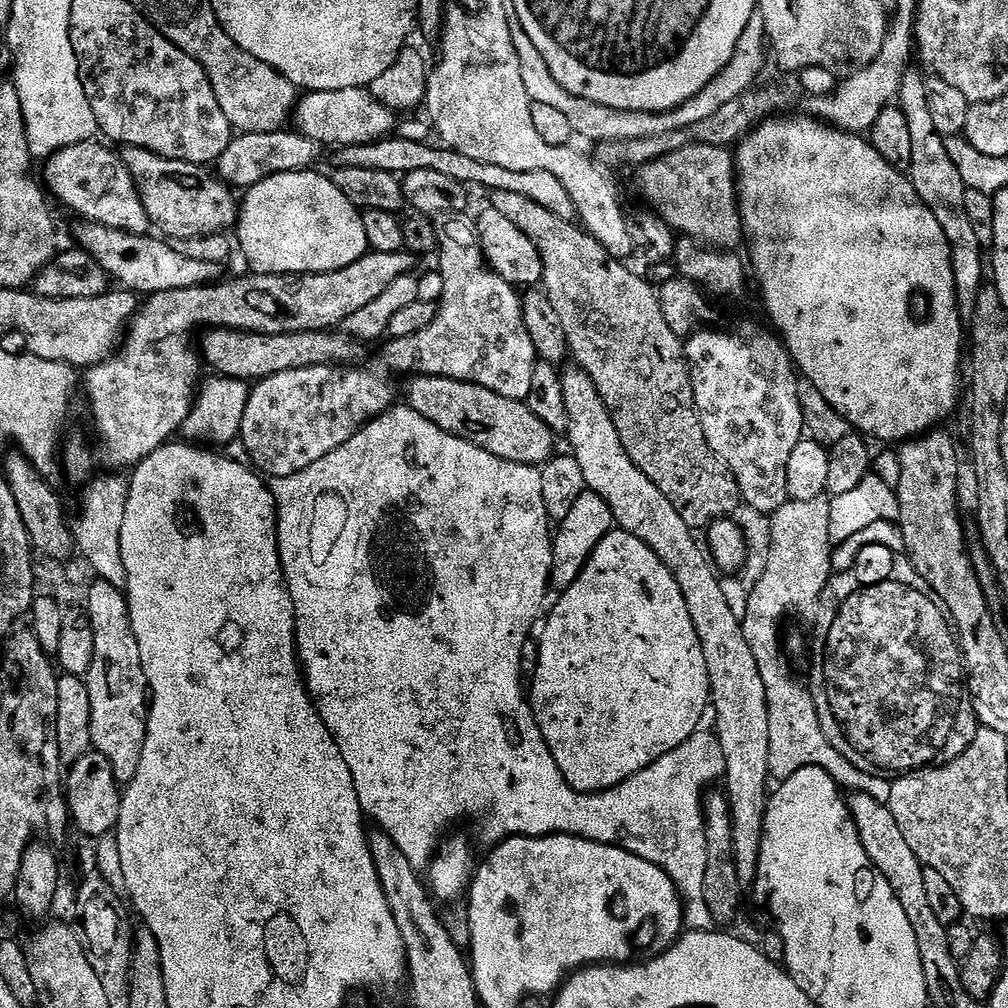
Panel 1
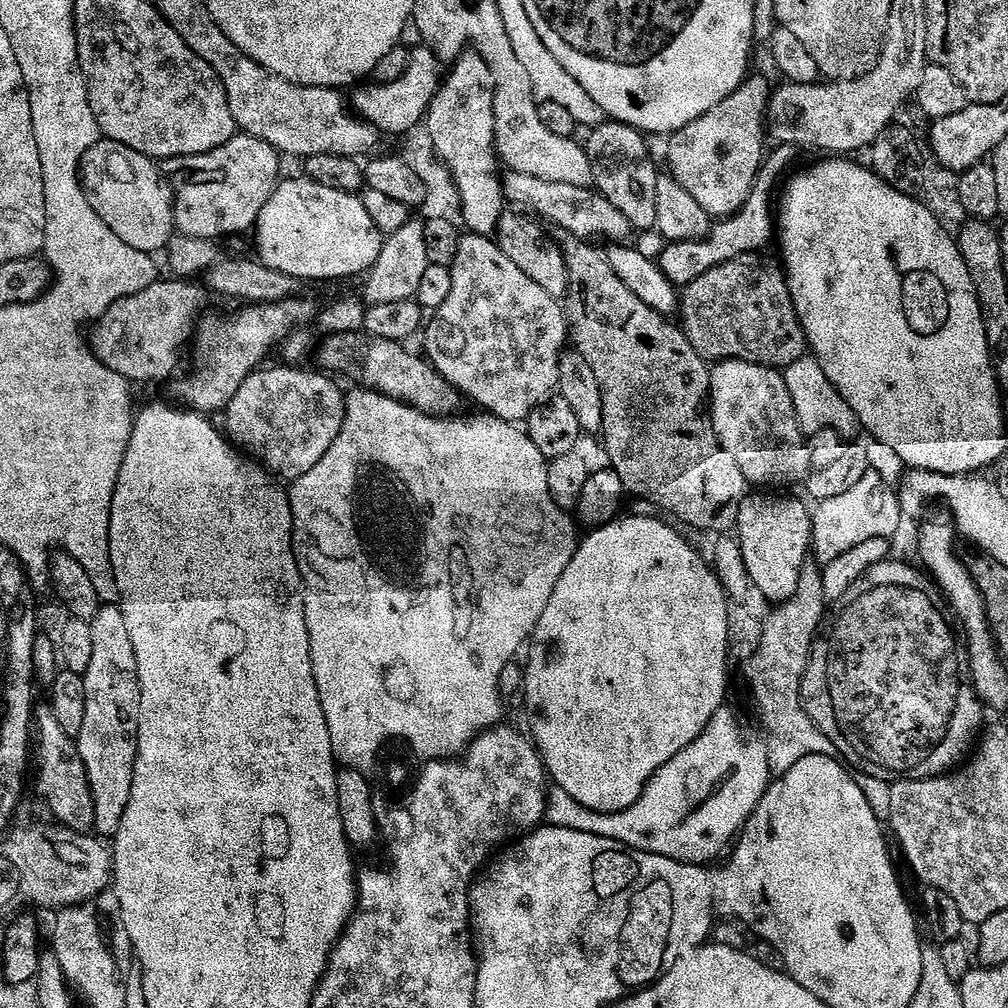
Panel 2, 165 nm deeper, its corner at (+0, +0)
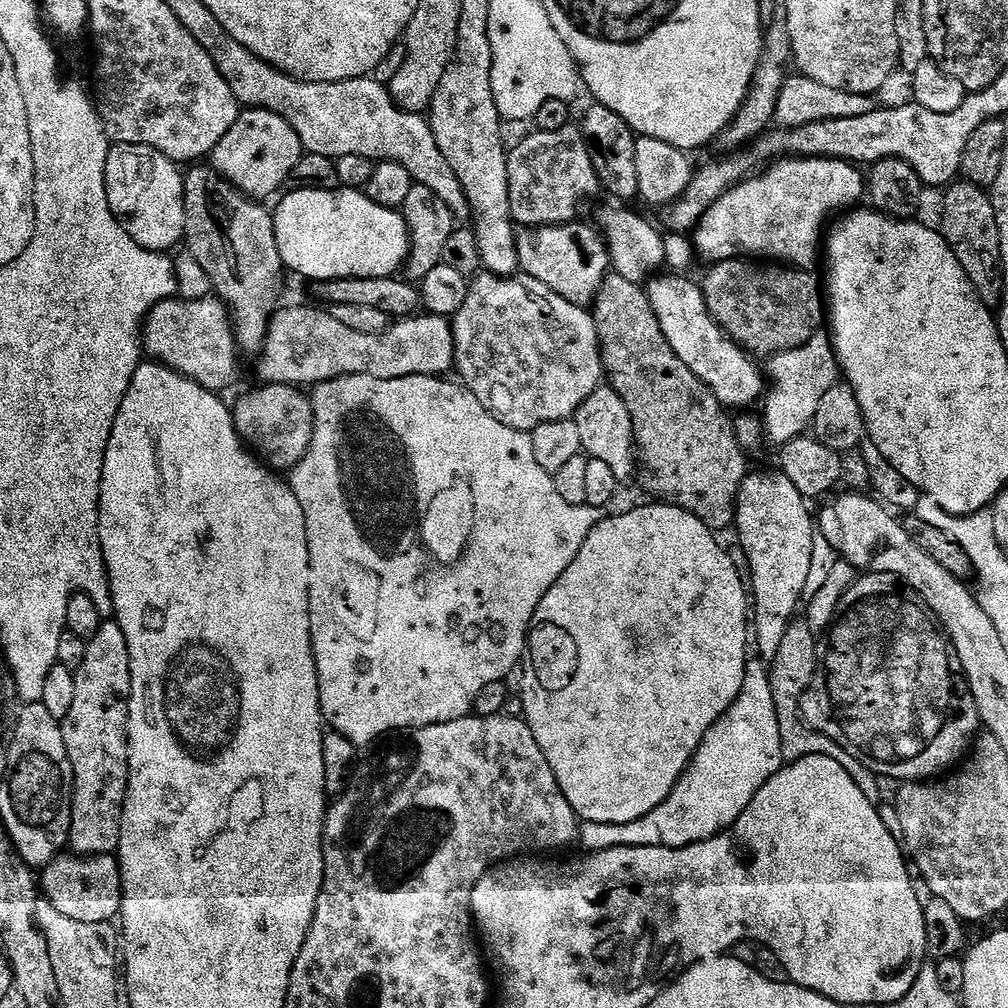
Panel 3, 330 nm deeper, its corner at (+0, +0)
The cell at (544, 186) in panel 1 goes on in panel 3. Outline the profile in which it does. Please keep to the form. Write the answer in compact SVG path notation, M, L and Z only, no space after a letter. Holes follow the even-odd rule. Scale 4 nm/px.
M684 274L664 275L652 276L646 284L646 291L650 306L654 306L658 326L662 334L666 334L666 342L670 342L670 350L674 350L674 354L682 358L682 363L698 374L700 381L725 409L748 410L751 404L759 405L766 392L766 376L761 365L740 348L711 316L704 289L697 281L695 284L687 280L689 277Z

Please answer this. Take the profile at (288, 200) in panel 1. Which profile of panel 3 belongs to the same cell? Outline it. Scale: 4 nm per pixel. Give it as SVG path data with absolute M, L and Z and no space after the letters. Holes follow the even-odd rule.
M297 188L289 191L289 196L279 197L280 205L274 208L274 219L276 221L276 237L278 238L278 254L282 254L282 262L289 273L297 272L300 276L305 276L311 282L321 280L337 280L338 278L382 278L383 276L396 276L405 267L408 258L408 227L403 215L397 209L378 206L369 196L365 196L363 191L354 188L340 188L339 190L302 190Z

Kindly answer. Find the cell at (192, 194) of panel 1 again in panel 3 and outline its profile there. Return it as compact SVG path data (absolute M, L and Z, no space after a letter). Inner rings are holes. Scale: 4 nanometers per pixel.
M249 108L241 111L226 138L218 142L212 151L210 164L219 176L229 180L239 192L257 202L264 202L267 196L275 197L281 191L279 188L289 183L294 166L298 166L305 154L302 142L290 122L270 110Z

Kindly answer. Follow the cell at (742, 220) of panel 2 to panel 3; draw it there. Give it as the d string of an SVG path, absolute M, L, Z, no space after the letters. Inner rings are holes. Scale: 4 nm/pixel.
M826 156L775 161L756 174L761 176L741 180L710 206L694 229L694 248L699 259L701 256L717 262L745 256L791 269L814 269L822 260L826 225L837 214L855 209L861 203L859 200L865 199L866 176L860 171L847 160Z

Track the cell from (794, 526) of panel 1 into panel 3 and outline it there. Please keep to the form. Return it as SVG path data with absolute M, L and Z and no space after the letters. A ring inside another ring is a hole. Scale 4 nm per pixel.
M797 619L786 630L786 636L782 641L777 657L770 662L772 693L778 710L784 759L791 762L807 756L834 758L834 762L838 762L844 767L846 774L850 774L850 778L854 778L854 782L858 782L860 789L872 801L879 801L881 777L875 776L870 770L866 770L866 766L862 766L862 762L858 762L858 758L854 758L849 752L842 750L842 746L838 746L838 742L834 742L828 736L823 736L821 732L814 731L802 719L800 700L803 699L806 690L812 684L812 679L816 677L818 667L818 644L816 648L816 640L818 640L817 633L813 632L807 619Z

